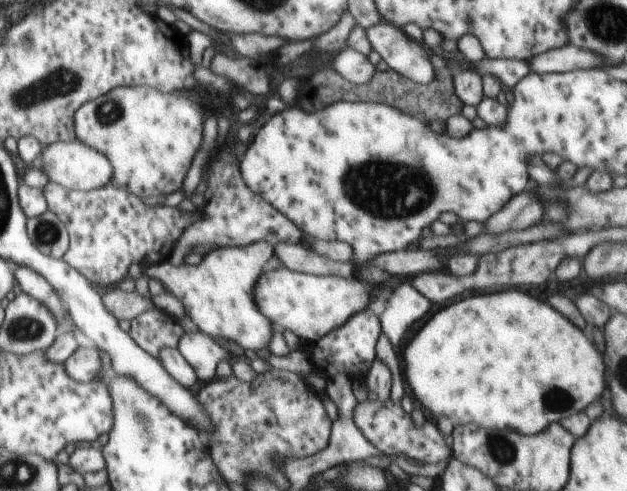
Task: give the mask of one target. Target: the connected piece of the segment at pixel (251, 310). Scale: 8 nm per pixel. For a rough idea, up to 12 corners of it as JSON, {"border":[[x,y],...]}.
{"border":[[269,242],[143,268],[200,332],[266,355],[254,289]]}

